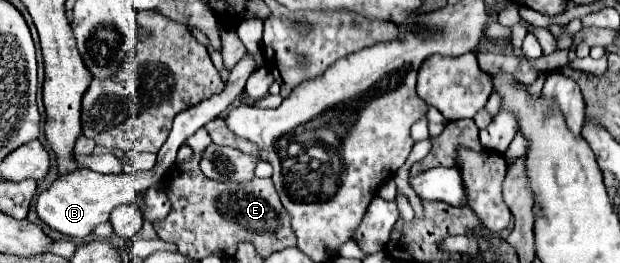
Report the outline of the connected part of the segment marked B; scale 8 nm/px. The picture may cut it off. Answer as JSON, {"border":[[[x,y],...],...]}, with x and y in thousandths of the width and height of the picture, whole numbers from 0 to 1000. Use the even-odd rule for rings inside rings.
{"border":[[[126,639],[113,662],[97,669],[77,722],[71,722],[61,745],[58,806],[84,875],[135,913],[139,897],[148,890],[155,852],[174,837],[177,806],[187,783],[216,768],[226,722],[235,722],[248,700],[255,700],[255,669],[242,654],[223,654],[216,669],[206,669],[200,654],[197,662],[161,662],[142,639]]]}

